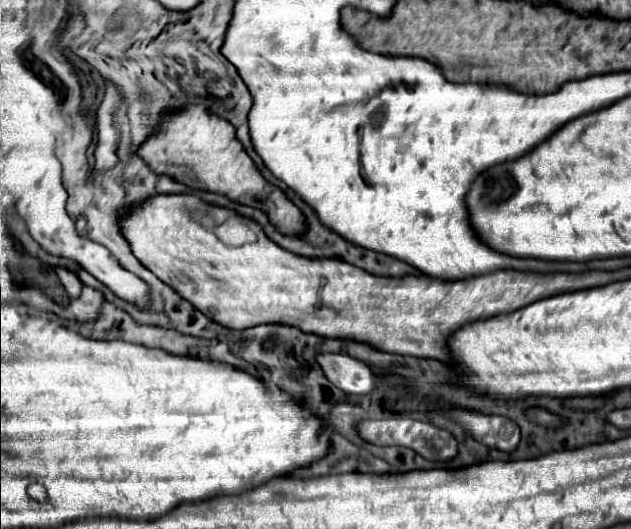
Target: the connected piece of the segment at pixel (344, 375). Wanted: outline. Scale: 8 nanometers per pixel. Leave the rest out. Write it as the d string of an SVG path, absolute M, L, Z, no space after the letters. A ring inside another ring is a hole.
M323 353L317 357L317 363L325 369L325 377L345 393L369 393L375 387L375 375L371 369L349 355Z

